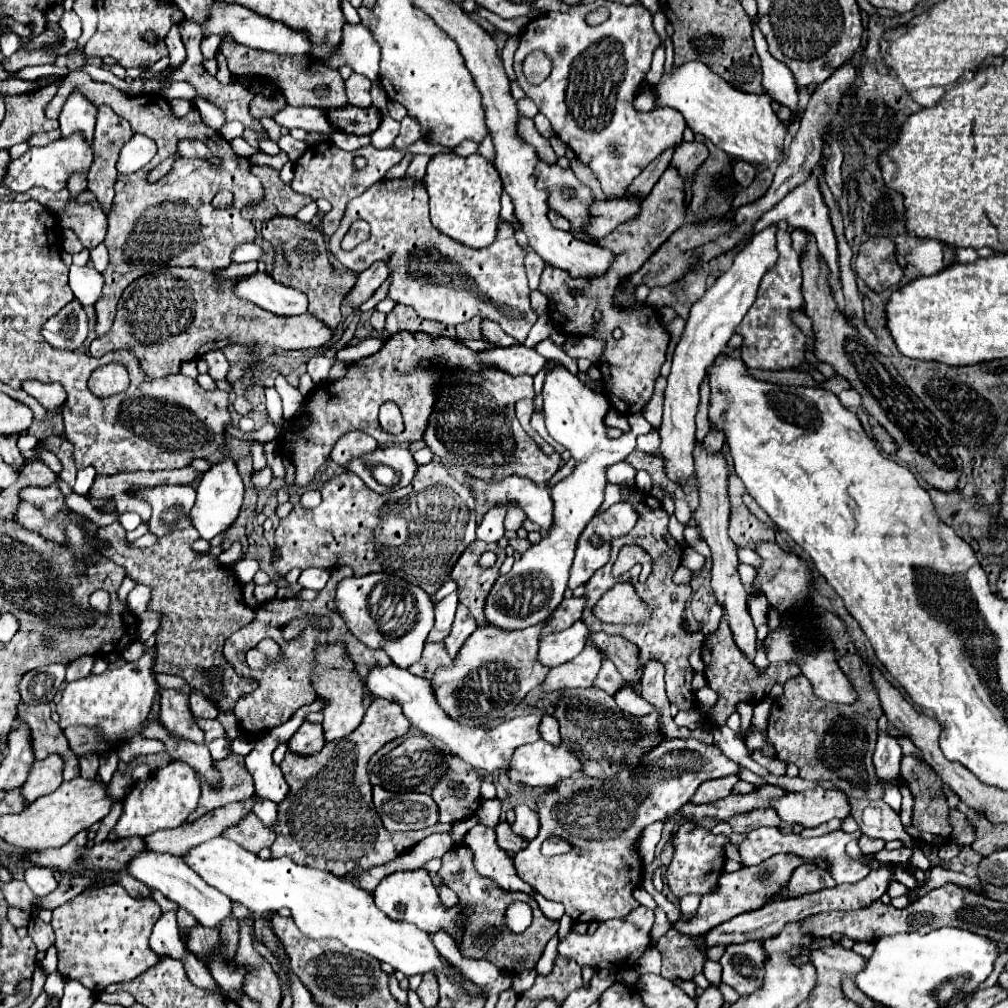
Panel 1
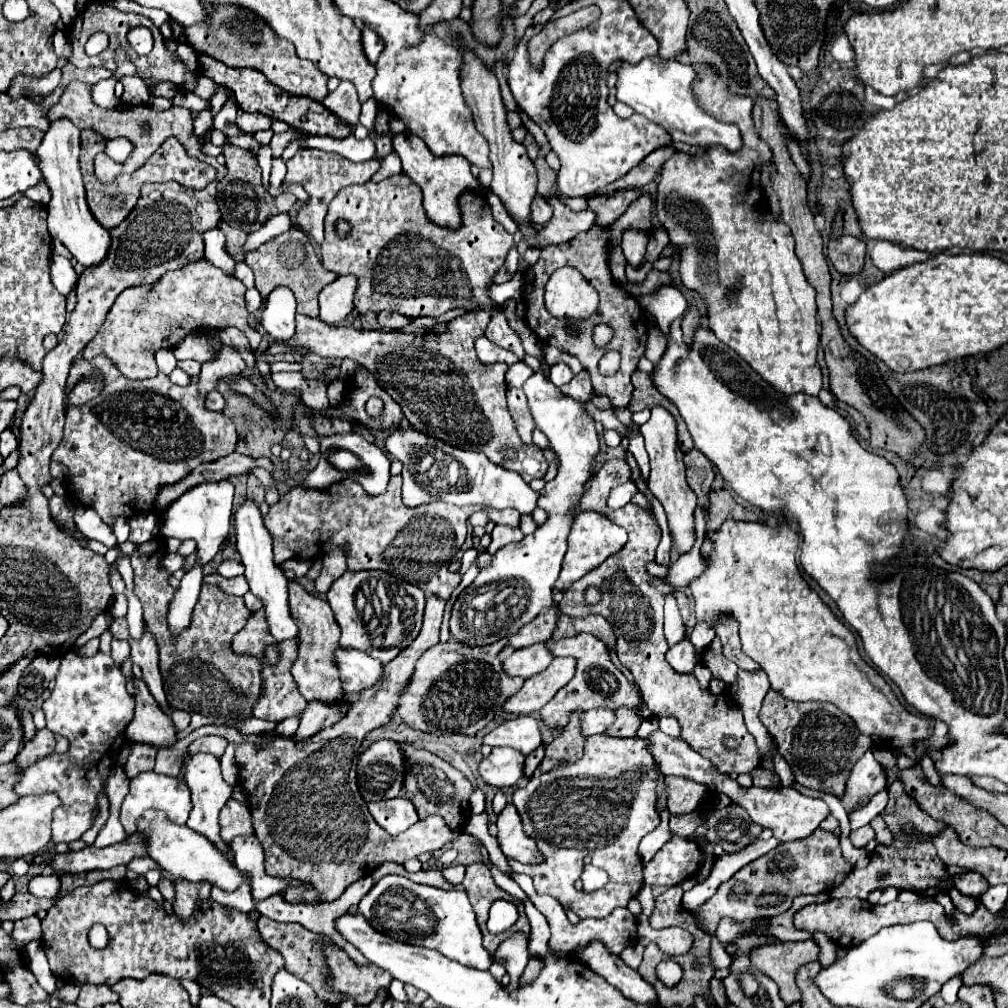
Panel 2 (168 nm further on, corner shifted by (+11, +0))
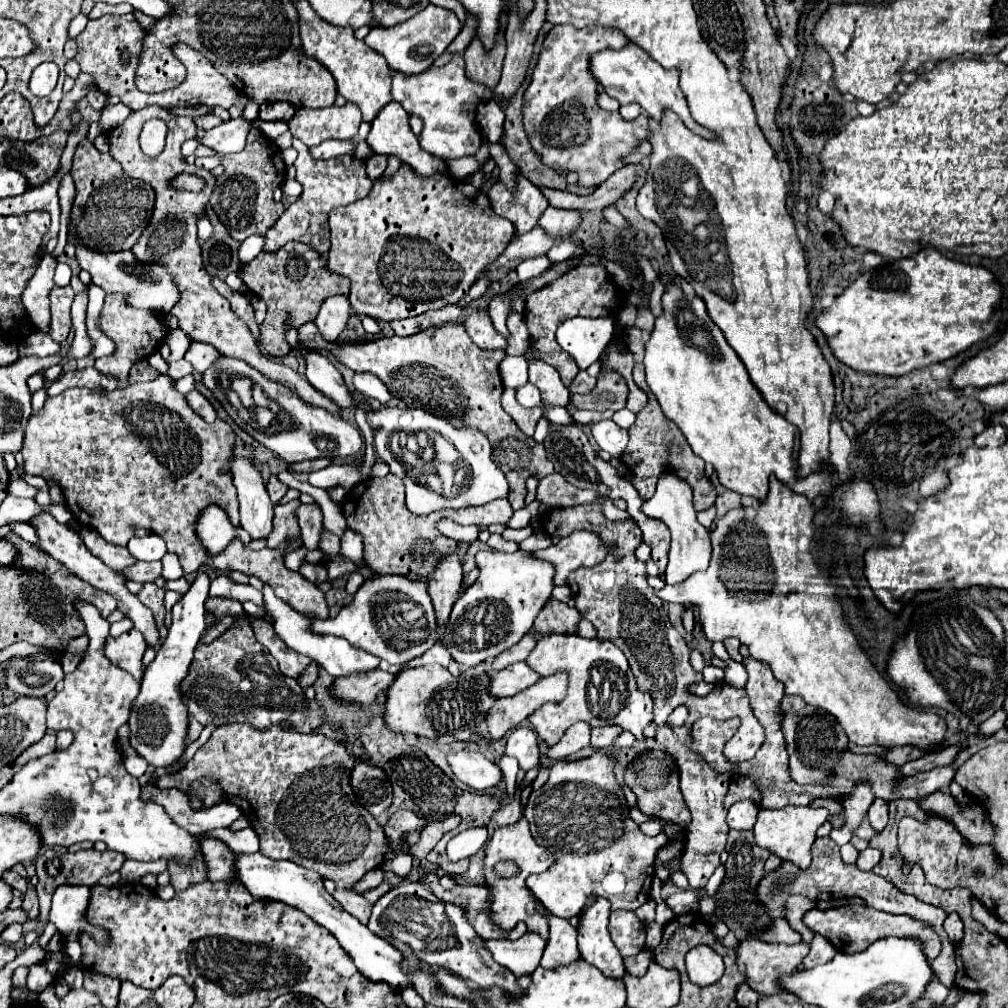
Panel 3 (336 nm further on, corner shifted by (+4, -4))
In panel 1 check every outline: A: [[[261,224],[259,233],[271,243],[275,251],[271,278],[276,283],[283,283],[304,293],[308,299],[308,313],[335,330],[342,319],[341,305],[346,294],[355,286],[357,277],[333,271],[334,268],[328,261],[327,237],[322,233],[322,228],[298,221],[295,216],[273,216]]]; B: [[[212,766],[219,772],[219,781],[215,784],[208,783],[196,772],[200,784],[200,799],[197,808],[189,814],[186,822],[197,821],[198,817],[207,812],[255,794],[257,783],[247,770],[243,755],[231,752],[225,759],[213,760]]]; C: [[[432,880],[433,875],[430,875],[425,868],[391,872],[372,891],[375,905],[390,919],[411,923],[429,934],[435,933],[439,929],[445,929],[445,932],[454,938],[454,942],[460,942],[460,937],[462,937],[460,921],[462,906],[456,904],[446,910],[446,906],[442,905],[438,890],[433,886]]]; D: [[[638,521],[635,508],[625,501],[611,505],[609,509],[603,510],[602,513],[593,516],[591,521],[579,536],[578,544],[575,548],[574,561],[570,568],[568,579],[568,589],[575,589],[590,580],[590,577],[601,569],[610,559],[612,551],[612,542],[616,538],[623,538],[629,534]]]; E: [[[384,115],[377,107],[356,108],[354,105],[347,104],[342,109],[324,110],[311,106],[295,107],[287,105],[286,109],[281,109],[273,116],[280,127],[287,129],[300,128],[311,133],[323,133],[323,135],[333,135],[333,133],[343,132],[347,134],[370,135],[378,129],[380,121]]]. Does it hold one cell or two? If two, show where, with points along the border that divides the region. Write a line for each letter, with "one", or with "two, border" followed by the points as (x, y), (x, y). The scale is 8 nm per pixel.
A: one
B: one
C: one
D: one
E: two, border (326, 110), (327, 118), (339, 130)

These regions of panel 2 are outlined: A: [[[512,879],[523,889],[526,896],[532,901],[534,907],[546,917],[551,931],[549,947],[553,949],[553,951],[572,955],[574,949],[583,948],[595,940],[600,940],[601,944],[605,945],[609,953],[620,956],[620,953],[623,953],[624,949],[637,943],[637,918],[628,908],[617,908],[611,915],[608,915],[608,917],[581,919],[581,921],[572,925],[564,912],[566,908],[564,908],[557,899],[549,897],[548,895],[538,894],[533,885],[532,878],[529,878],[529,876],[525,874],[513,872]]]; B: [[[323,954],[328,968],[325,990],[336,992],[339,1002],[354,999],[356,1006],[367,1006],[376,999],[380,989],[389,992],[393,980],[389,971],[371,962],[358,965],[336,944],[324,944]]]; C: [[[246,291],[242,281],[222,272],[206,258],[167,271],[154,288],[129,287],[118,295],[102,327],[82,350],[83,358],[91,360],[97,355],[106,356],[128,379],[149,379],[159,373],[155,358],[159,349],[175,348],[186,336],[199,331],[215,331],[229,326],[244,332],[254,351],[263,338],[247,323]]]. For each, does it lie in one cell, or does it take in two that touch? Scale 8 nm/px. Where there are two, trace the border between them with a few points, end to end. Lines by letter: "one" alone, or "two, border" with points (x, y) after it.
A: one
B: one
C: one

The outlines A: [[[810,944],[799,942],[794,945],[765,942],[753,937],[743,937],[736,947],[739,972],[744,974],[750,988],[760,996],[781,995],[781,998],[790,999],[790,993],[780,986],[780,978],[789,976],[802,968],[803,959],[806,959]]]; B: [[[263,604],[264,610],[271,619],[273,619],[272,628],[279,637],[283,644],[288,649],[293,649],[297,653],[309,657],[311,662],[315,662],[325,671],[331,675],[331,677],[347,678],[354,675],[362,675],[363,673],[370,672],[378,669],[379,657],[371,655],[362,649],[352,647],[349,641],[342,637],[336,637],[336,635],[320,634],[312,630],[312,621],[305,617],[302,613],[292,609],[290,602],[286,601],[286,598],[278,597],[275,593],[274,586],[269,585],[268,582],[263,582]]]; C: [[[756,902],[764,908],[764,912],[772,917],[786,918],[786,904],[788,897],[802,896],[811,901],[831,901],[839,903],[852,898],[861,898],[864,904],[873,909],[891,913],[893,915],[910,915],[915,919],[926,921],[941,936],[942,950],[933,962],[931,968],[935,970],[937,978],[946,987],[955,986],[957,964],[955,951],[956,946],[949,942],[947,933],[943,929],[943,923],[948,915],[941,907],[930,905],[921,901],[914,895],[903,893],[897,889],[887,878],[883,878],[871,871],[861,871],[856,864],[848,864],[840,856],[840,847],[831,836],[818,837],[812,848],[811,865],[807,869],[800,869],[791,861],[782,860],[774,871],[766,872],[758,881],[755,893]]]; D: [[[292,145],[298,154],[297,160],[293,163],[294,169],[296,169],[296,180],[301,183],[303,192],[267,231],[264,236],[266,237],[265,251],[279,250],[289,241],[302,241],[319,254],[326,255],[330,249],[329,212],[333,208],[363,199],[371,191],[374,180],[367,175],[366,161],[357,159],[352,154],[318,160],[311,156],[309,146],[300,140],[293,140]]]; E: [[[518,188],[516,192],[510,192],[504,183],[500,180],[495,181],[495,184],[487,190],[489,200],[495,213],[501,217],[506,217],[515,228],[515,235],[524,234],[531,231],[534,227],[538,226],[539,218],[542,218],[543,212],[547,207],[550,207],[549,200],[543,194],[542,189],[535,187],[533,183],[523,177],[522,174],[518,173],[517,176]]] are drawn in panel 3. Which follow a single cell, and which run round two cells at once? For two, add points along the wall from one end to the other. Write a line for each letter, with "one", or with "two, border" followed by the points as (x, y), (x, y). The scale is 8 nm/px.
A: one
B: one
C: one
D: one
E: one

